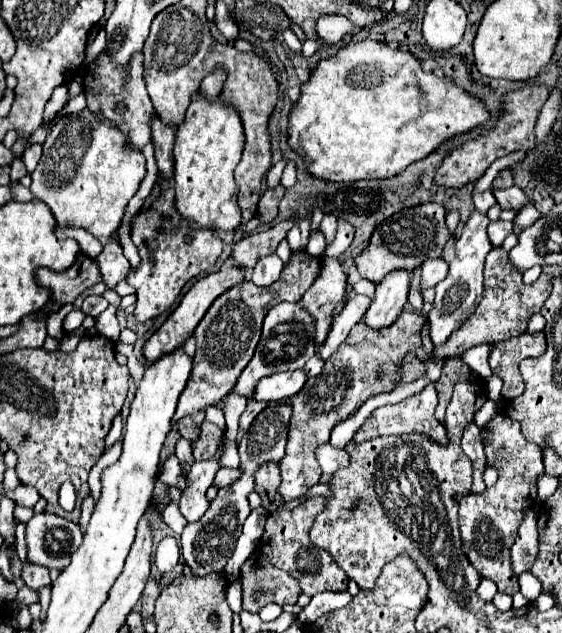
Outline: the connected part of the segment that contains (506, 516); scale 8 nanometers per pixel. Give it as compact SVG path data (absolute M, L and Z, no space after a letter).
M493 416L487 424L491 440L485 444L487 460L499 470L497 482L483 494L467 494L459 498L459 528L463 552L475 570L497 584L503 594L517 594L519 584L511 568L511 546L517 536L517 528L523 520L523 512L535 504L537 498L537 476L543 474L543 448L523 438L519 422L509 416Z

